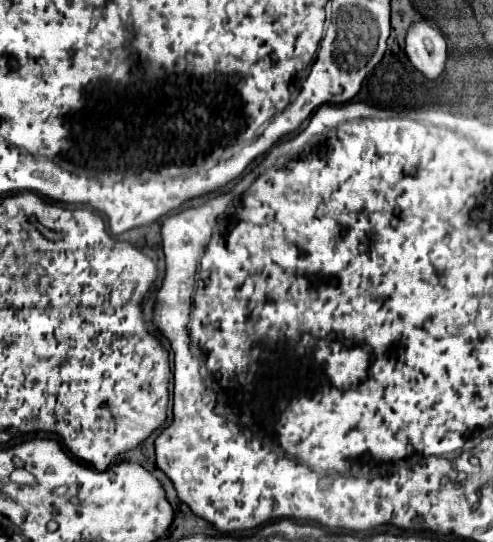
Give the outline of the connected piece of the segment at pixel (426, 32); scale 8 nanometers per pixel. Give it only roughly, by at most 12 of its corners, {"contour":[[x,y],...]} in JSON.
{"contour":[[414,23],[406,55],[428,81],[446,65],[446,41],[428,23]]}

